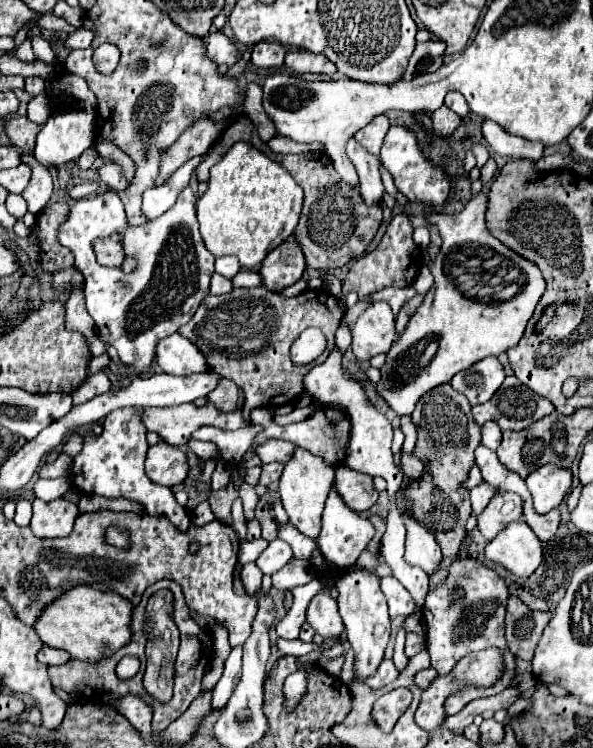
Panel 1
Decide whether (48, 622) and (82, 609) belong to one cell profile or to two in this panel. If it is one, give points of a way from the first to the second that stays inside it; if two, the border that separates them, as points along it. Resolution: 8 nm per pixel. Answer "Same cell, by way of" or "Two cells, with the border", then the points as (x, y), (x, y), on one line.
Same cell, by way of (68, 619)

